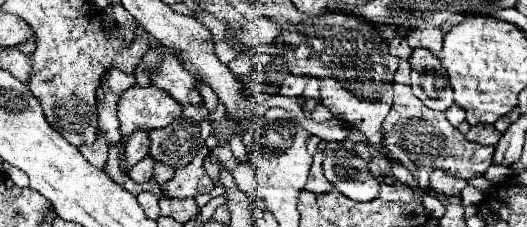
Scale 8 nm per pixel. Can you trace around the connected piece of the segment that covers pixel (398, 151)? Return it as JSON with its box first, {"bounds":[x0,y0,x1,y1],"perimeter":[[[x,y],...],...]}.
{"bounds":[385,60,495,185],"perimeter":[[[400,60],[393,79],[393,83],[397,84],[395,103],[385,119],[385,147],[389,149],[389,153],[393,153],[393,157],[397,157],[401,165],[409,165],[409,171],[419,179],[421,185],[429,185],[429,173],[437,167],[461,179],[485,175],[485,171],[493,161],[495,147],[483,147],[465,141],[465,137],[445,119],[441,111],[431,111],[429,107],[421,105],[421,101],[417,101],[417,97],[413,97],[409,89],[410,73],[409,62]]]}

